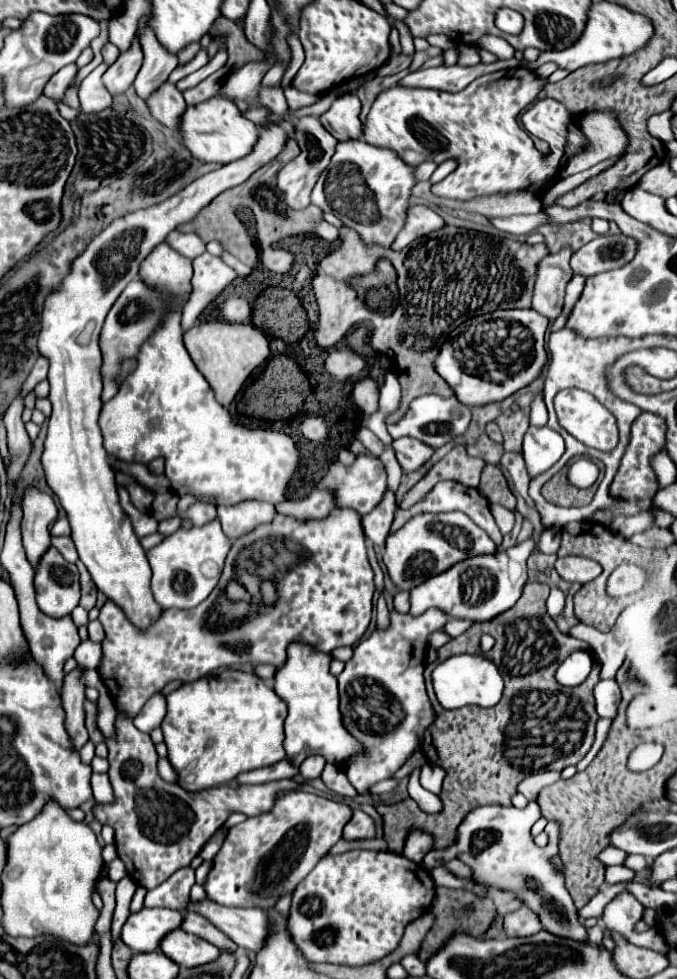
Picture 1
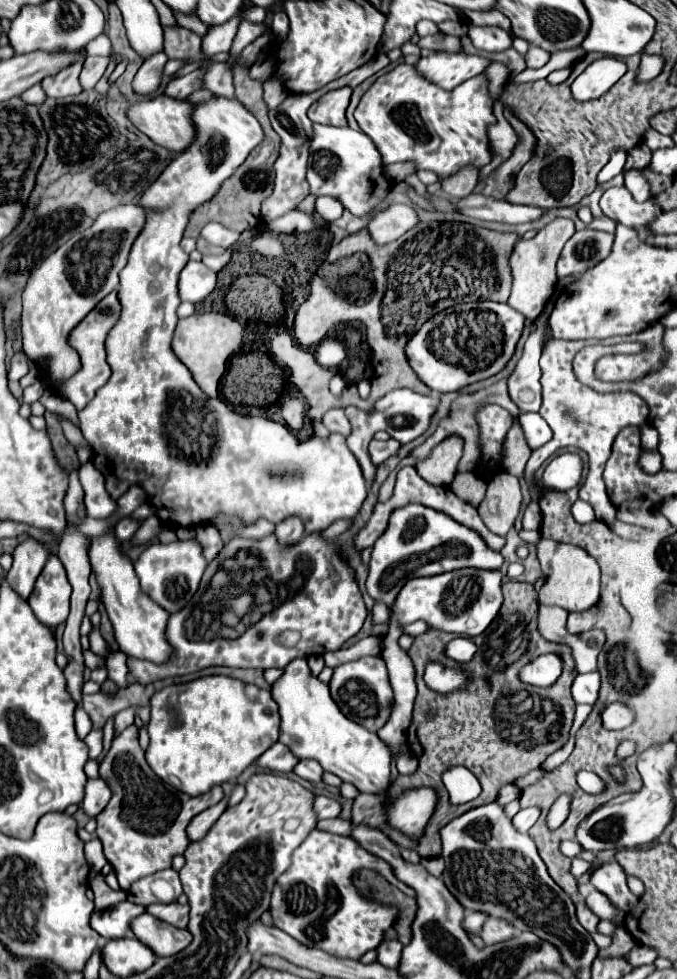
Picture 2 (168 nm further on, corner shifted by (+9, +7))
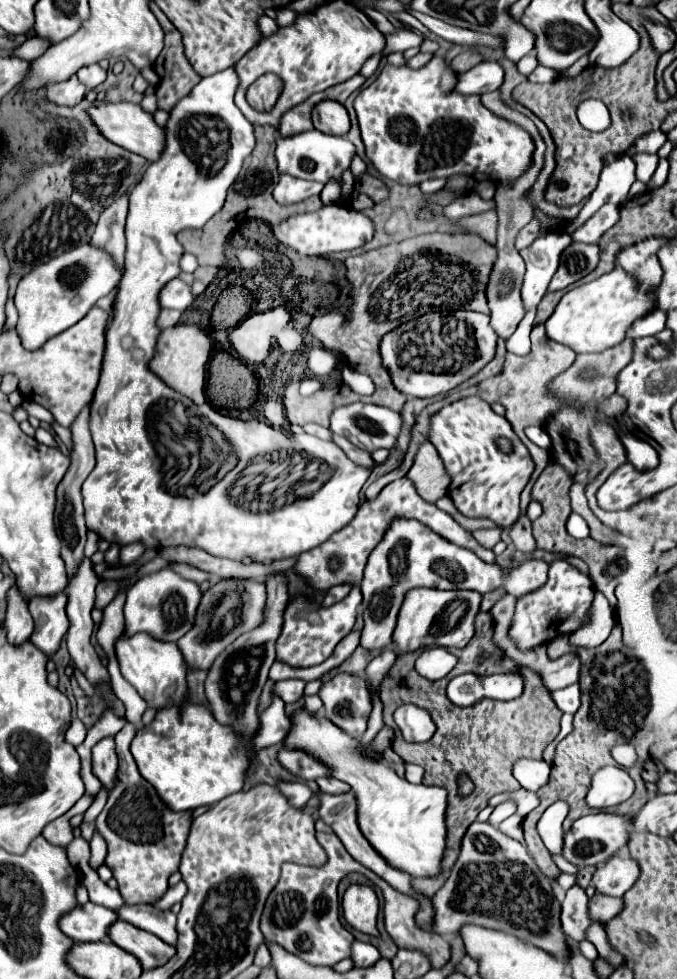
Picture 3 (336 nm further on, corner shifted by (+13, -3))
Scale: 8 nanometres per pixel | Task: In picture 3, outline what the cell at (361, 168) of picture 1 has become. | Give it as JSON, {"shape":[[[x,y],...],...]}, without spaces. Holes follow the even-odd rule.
{"shape":[[[315,128],[287,136],[287,138],[279,136],[277,150],[275,150],[279,174],[289,174],[303,180],[317,180],[321,184],[327,184],[329,178],[341,180],[341,172],[351,164],[353,154],[355,154],[355,146],[347,138],[329,136],[329,134],[317,132]]]}

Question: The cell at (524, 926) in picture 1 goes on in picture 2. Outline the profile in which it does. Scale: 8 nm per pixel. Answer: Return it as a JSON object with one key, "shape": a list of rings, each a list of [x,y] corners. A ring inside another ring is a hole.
{"shape":[[[487,918],[485,926],[481,928],[481,938],[485,940],[485,944],[497,944],[513,936],[515,936],[515,928],[505,918]]]}

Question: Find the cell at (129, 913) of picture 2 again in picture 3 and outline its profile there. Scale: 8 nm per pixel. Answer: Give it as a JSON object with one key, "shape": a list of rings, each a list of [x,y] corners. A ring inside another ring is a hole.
{"shape":[[[87,902],[65,912],[59,918],[59,928],[73,942],[99,942],[105,940],[105,932],[115,920],[117,914],[113,910]]]}

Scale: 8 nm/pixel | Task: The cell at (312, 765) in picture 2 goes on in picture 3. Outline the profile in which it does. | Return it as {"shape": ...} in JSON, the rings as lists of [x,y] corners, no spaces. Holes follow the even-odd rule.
{"shape":[[[321,778],[321,780],[315,780],[319,790],[321,792],[327,792],[327,794],[345,794],[349,792],[349,784],[341,782],[341,780],[335,780],[335,778]]]}

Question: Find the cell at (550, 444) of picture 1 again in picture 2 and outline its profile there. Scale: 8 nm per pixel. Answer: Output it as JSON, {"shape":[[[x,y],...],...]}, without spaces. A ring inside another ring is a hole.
{"shape":[[[521,414],[519,416],[519,422],[521,422],[521,428],[523,428],[523,434],[525,434],[525,440],[527,440],[527,446],[531,450],[537,450],[541,448],[543,444],[547,444],[551,438],[553,438],[553,432],[549,428],[549,424],[539,416],[539,414]]]}

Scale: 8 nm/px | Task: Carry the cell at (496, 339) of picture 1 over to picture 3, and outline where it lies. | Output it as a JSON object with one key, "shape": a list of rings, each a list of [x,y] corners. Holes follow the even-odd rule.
{"shape":[[[465,310],[429,312],[387,332],[379,342],[381,362],[393,386],[411,398],[433,398],[445,394],[495,356],[497,334],[489,328],[489,316]]]}

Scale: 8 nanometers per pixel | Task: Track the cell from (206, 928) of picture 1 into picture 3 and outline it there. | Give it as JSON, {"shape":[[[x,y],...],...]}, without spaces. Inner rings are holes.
{"shape":[[[123,904],[115,910],[119,920],[125,920],[141,930],[147,930],[159,936],[163,942],[175,946],[177,944],[177,930],[175,930],[175,914],[171,910],[159,910],[147,904]]]}

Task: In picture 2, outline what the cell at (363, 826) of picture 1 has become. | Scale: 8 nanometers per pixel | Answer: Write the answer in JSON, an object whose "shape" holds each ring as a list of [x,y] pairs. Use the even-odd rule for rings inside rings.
{"shape":[[[317,796],[313,808],[317,810],[317,816],[321,820],[339,818],[339,814],[341,814],[341,804],[337,800],[333,800],[333,798],[327,798],[327,796]]]}

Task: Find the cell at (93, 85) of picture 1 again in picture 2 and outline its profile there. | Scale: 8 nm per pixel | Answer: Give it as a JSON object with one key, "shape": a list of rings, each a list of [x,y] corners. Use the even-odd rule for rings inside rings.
{"shape":[[[87,56],[83,62],[83,70],[81,70],[81,88],[83,90],[91,90],[95,88],[95,84],[101,80],[105,68],[109,64],[109,58],[101,58],[101,56]]]}

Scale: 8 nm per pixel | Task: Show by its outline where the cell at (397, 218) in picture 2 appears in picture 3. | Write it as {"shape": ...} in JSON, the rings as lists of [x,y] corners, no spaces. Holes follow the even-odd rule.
{"shape":[[[333,204],[333,206],[321,206],[315,212],[305,212],[305,214],[293,214],[287,220],[279,224],[271,224],[273,236],[279,240],[279,244],[289,246],[299,252],[299,256],[325,256],[341,250],[355,250],[367,244],[373,238],[373,222],[353,210],[345,208],[345,204]]]}

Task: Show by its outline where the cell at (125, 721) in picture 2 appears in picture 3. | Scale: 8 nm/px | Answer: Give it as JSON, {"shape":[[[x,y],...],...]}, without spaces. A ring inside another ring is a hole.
{"shape":[[[113,738],[101,740],[93,748],[93,774],[99,778],[99,782],[107,788],[107,792],[113,790],[117,782],[117,754]]]}

